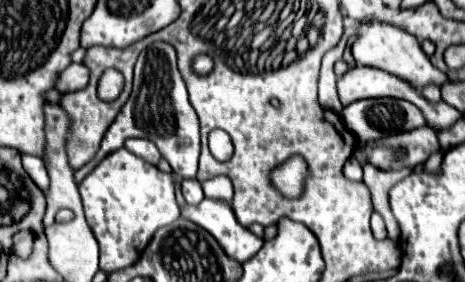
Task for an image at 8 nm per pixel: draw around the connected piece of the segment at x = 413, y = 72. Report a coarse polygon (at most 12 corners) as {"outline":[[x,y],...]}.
{"outline":[[372,22],[352,46],[356,64],[418,92],[448,76],[402,28]]}

